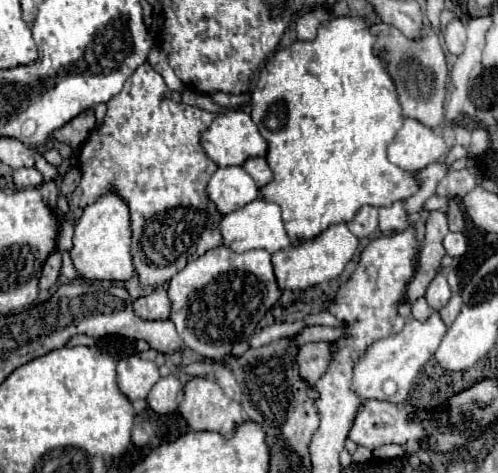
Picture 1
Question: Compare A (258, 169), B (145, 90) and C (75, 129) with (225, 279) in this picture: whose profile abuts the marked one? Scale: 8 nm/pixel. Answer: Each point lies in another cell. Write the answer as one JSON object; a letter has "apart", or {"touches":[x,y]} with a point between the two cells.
{"A":"apart","B":{"touches":[191,261]},"C":"apart"}

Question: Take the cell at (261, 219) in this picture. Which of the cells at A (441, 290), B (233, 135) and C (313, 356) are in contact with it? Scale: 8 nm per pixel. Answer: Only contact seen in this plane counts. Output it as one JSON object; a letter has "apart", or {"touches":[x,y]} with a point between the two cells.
{"A":"apart","B":"apart","C":"apart"}

